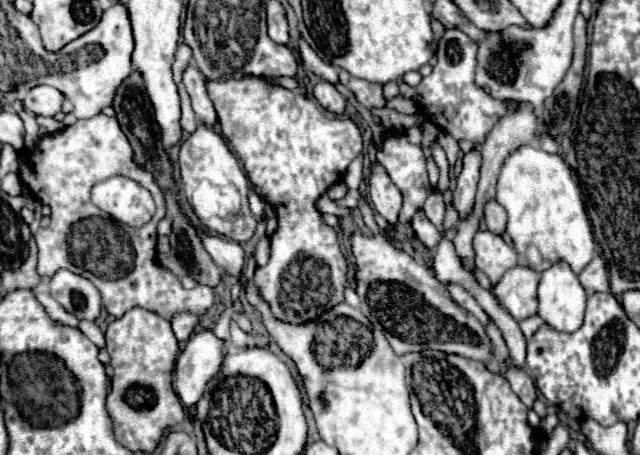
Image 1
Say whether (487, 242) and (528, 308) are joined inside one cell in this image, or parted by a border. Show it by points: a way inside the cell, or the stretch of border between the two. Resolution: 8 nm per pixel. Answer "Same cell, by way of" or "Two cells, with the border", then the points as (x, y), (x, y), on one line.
Two cells, with the border (493, 286), (495, 286), (503, 278), (503, 275), (507, 271), (510, 271), (513, 267), (516, 267), (519, 263)

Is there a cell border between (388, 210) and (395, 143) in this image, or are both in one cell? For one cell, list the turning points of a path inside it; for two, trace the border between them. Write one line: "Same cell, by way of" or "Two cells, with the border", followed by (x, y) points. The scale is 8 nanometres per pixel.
Two cells, with the border (377, 162), (384, 167), (395, 187), (401, 192), (402, 209), (398, 218), (399, 226)

